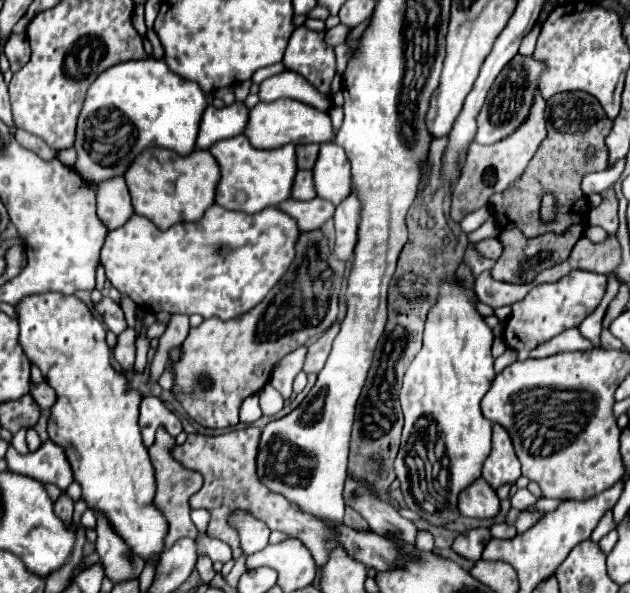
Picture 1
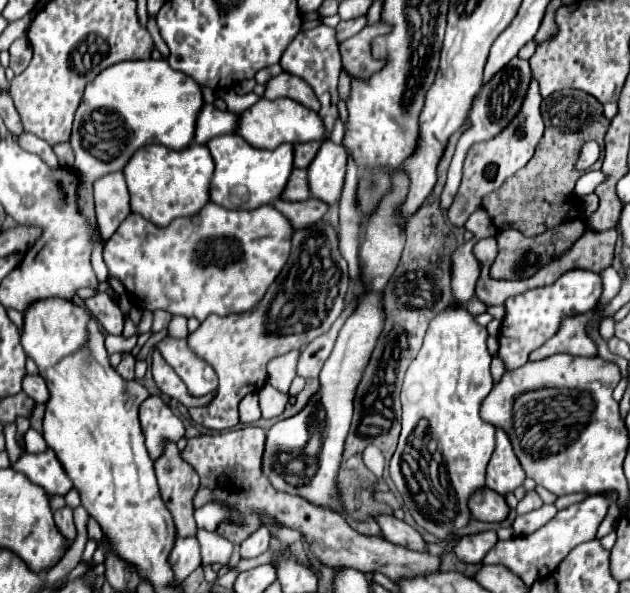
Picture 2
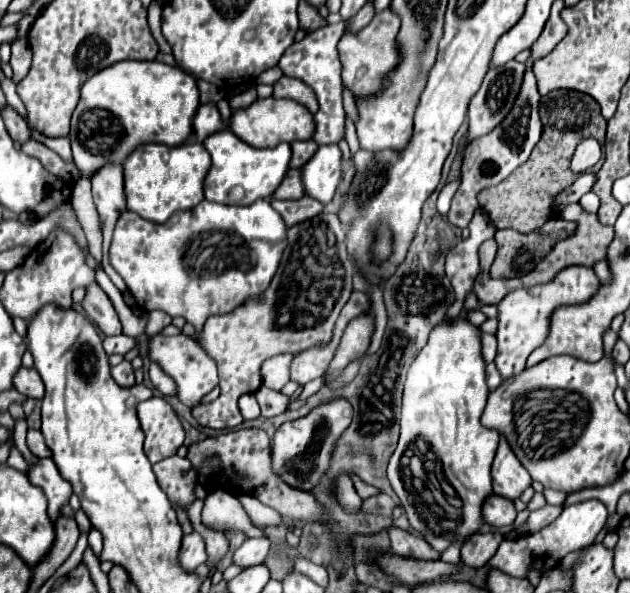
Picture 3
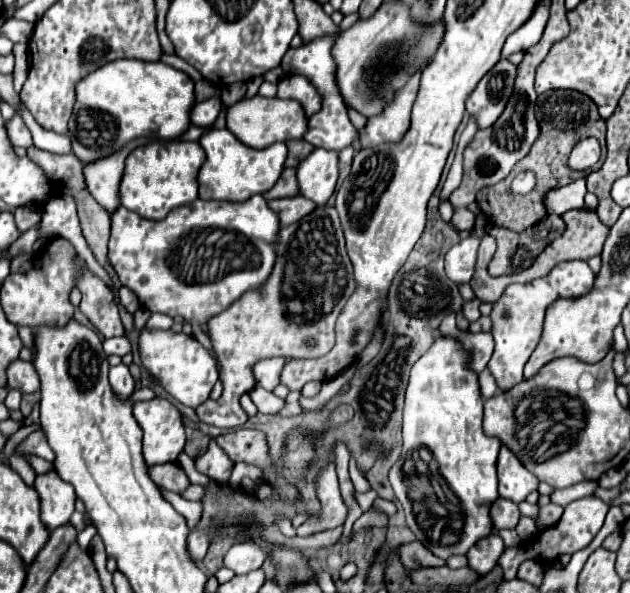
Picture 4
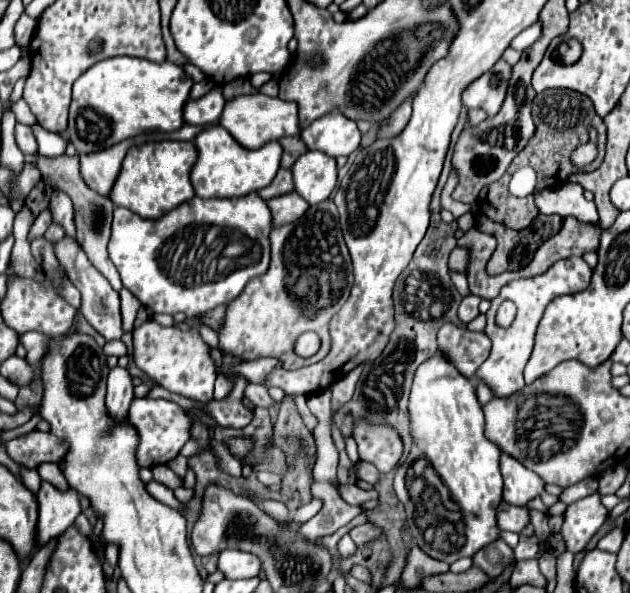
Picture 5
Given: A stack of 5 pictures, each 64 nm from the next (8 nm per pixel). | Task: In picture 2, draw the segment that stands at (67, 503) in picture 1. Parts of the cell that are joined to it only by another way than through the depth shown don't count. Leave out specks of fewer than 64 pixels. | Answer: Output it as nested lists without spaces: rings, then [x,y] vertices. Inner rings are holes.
[[[66,506],[62,510],[56,510],[54,520],[56,520],[56,526],[62,532],[62,536],[66,536],[66,540],[68,540],[68,544],[66,544],[66,550],[68,550],[72,546],[72,542],[76,540],[76,526],[72,520],[72,508]]]

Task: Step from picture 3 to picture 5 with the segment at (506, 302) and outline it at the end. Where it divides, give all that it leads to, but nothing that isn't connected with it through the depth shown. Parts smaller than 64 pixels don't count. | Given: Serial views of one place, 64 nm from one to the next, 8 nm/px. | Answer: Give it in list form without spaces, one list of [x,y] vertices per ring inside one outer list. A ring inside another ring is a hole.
[[[566,258],[566,260],[558,260],[556,264],[552,264],[552,268],[540,276],[534,278],[522,278],[522,280],[512,280],[508,282],[500,294],[492,300],[490,310],[486,312],[488,316],[488,324],[484,328],[484,334],[492,340],[492,350],[490,356],[484,360],[484,364],[478,368],[476,378],[486,384],[496,398],[506,398],[512,396],[514,392],[520,392],[524,384],[524,366],[532,354],[532,346],[534,346],[534,334],[538,328],[538,322],[546,310],[546,306],[556,298],[556,296],[564,296],[564,294],[576,294],[584,288],[588,288],[590,284],[590,276],[592,276],[592,268],[582,260],[582,258]],[[504,300],[512,300],[518,306],[518,314],[516,320],[510,328],[500,328],[496,326],[496,306],[500,306]]]

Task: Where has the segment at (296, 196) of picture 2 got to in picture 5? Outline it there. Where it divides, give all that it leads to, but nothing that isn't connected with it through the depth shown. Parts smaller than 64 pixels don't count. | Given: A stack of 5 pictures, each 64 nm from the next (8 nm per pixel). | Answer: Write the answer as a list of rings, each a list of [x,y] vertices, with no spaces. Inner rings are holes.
[[[278,170],[278,176],[274,178],[274,184],[262,188],[262,192],[258,192],[260,198],[264,200],[270,200],[274,196],[282,196],[282,194],[288,194],[294,190],[294,182],[292,182],[292,172],[290,170]]]

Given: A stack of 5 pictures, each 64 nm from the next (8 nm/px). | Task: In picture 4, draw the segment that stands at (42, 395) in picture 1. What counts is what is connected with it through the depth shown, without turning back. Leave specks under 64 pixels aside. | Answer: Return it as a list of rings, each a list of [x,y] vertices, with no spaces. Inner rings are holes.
[[[14,360],[14,364],[10,364],[10,368],[6,368],[6,378],[8,378],[8,386],[10,388],[18,388],[20,392],[36,392],[40,388],[40,378],[32,366],[32,362],[24,362],[24,360]]]

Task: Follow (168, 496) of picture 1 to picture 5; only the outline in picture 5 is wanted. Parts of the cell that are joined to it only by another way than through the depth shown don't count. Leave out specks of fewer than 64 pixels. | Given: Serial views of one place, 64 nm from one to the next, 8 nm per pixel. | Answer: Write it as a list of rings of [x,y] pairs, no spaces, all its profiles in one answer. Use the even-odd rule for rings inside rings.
[[[164,464],[164,466],[158,466],[158,468],[152,468],[152,472],[154,472],[154,480],[158,480],[158,482],[162,482],[162,484],[166,484],[168,488],[178,488],[178,486],[182,486],[182,480]]]

